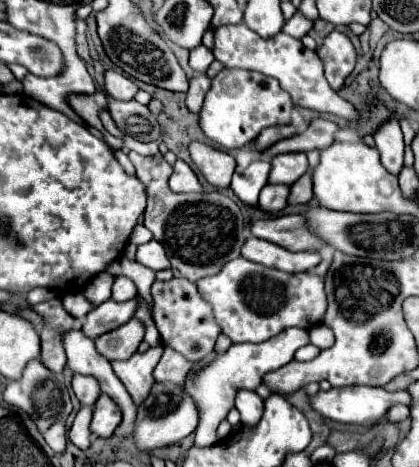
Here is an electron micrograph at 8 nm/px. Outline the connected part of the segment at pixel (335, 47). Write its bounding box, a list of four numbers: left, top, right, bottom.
[316,30,356,90]

